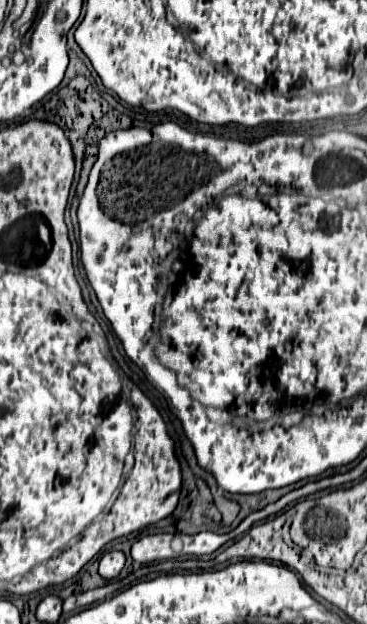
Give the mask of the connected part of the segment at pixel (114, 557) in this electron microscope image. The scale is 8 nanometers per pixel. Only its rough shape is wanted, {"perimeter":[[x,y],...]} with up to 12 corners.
{"perimeter":[[121,551],[103,555],[99,575],[111,581],[121,573],[125,555]]}

